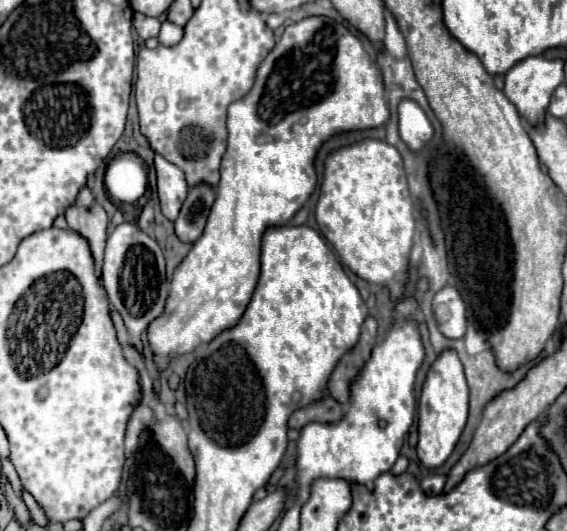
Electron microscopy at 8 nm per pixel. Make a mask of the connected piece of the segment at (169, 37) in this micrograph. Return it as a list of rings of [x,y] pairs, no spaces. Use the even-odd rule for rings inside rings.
[[[165,20],[161,24],[161,32],[159,32],[157,38],[163,46],[175,46],[175,42],[179,42],[179,38],[183,38],[183,28],[169,22],[169,20]]]

